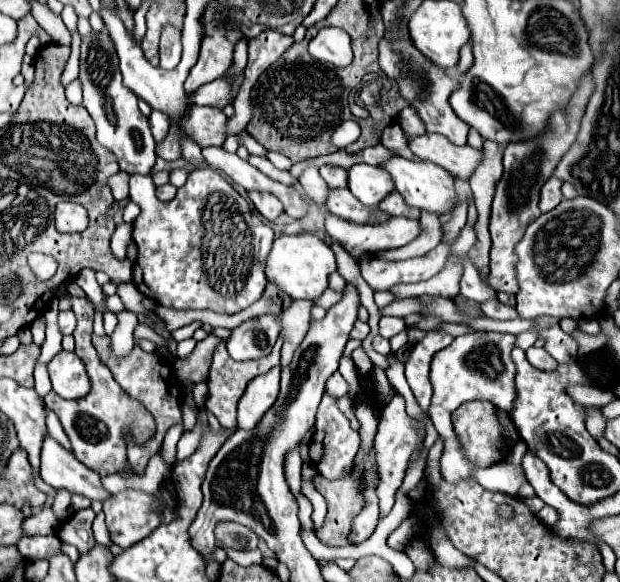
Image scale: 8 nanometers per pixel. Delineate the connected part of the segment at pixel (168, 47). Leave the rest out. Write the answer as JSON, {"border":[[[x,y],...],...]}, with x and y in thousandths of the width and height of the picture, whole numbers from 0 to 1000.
{"border":[[[265,46],[261,67],[258,67],[258,115],[261,119],[281,119],[290,108],[294,91],[294,70],[290,53],[284,46]]]}

